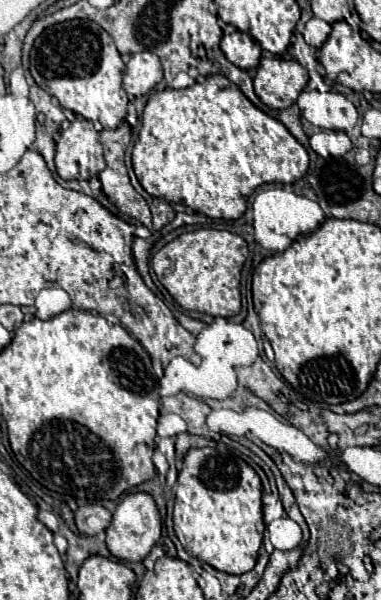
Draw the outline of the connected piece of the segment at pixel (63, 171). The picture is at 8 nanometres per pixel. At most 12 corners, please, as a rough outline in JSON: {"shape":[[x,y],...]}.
{"shape":[[93,123],[61,131],[55,167],[61,179],[89,179],[105,169]]}

